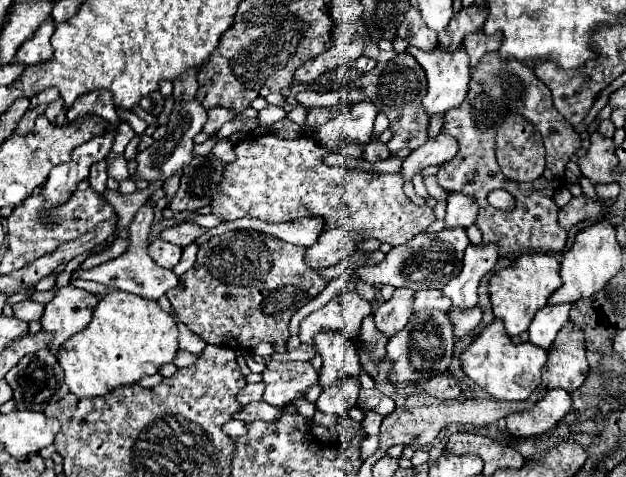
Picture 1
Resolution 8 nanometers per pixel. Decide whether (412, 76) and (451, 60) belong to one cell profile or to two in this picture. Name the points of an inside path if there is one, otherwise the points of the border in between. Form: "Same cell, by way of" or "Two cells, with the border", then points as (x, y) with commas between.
Two cells, with the border (406, 52), (417, 60), (417, 63), (421, 65), (422, 70), (426, 73), (426, 95), (422, 100), (422, 106), (425, 108), (426, 114)

